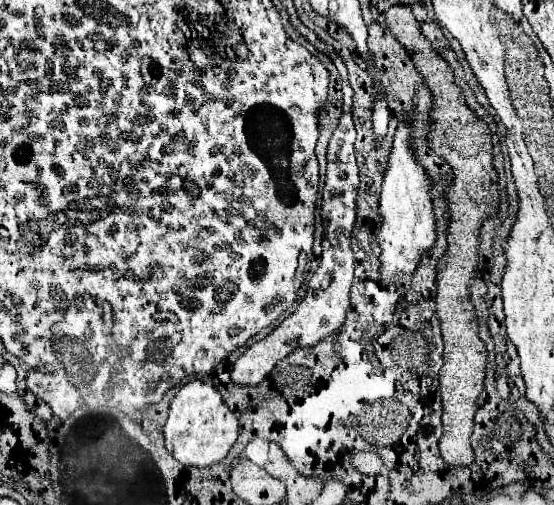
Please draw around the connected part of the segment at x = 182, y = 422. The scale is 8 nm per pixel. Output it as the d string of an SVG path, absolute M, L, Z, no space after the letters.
M201 380L187 382L169 404L169 418L163 428L167 452L183 466L211 466L221 462L239 436L237 418L223 402L221 394Z

